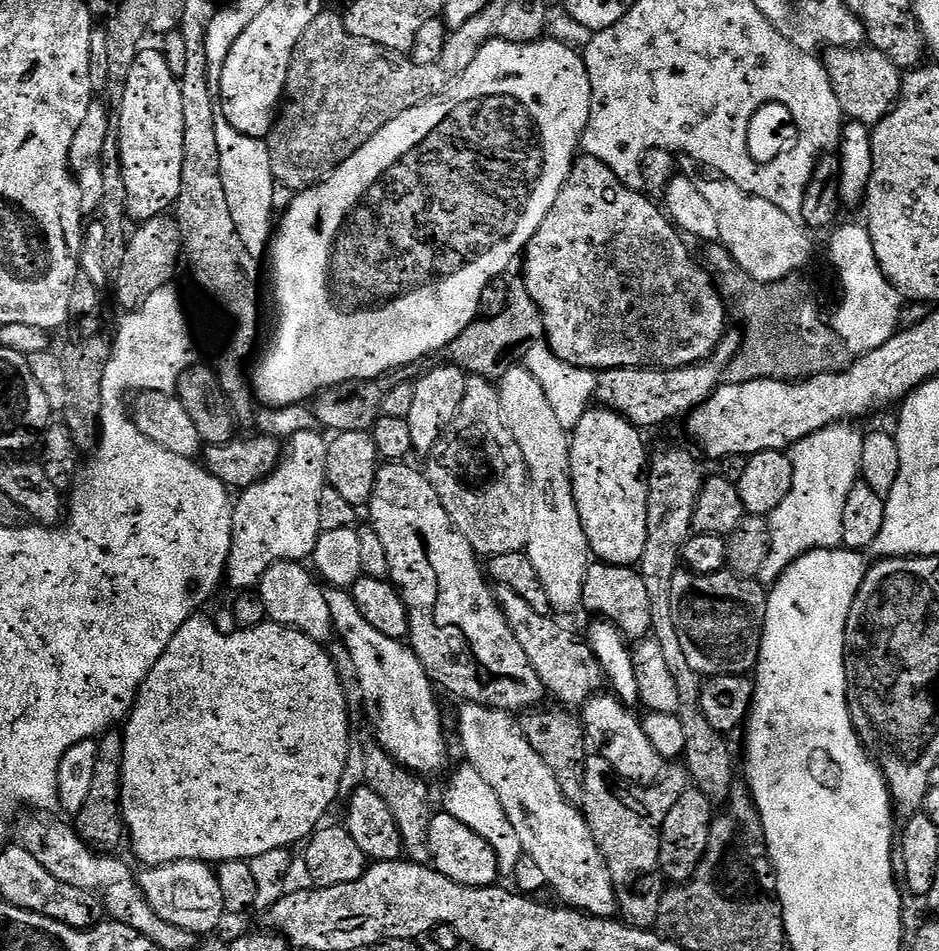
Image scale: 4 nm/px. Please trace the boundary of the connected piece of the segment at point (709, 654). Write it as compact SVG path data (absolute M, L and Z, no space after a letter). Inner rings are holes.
M677 570L674 574L672 587L674 626L678 630L678 639L682 641L682 651L686 653L686 662L690 662L690 666L700 673L701 677L742 676L755 669L760 657L760 643L766 626L767 609L768 592L759 579L737 576L731 570L708 574Z

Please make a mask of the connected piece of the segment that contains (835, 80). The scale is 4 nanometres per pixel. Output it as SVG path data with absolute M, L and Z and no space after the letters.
M829 48L823 53L822 63L849 121L874 126L900 98L902 70L876 48Z

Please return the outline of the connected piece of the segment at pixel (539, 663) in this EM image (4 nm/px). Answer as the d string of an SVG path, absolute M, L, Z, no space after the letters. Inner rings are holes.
M500 584L495 589L496 601L506 614L514 636L522 642L522 650L526 650L526 658L544 683L545 693L549 697L557 696L559 703L564 706L583 705L605 687L606 677L600 669L600 660L592 652L592 646L583 635L575 636L568 628L563 628L551 615L534 610L526 598L514 594L510 586Z

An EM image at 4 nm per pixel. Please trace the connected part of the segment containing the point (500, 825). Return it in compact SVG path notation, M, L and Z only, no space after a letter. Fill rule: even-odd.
M464 762L461 765L461 768L453 774L452 781L449 782L448 789L444 792L443 811L470 826L476 834L482 834L482 838L490 842L498 858L500 876L511 877L515 873L518 862L525 855L522 842L514 826L510 826L510 818L506 818L506 810L502 810L502 802L498 802L498 794L490 790L490 782L486 782L486 778L482 778L482 774L478 774L478 770L474 770L471 764Z

